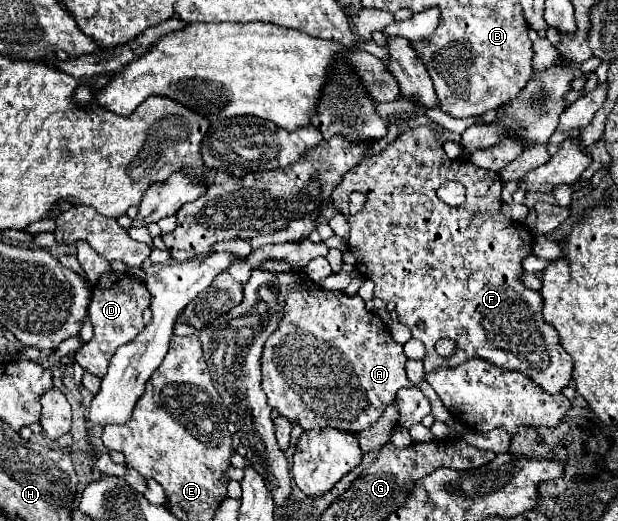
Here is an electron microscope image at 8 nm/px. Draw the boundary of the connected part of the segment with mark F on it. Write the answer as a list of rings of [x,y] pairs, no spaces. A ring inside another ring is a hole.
[[[417,127],[417,129],[411,129],[411,131],[407,131],[407,133],[401,133],[401,135],[399,135],[393,143],[389,143],[379,155],[365,159],[363,163],[359,163],[357,167],[353,167],[351,171],[345,173],[345,177],[341,179],[341,183],[337,185],[337,189],[331,193],[335,205],[341,209],[341,213],[343,213],[343,215],[349,213],[349,195],[351,195],[353,191],[361,191],[361,193],[367,197],[363,209],[361,209],[357,215],[349,215],[351,235],[349,235],[349,239],[347,239],[347,245],[349,245],[349,251],[357,257],[355,267],[357,267],[357,271],[359,271],[361,275],[363,275],[363,267],[365,267],[365,277],[375,283],[373,295],[375,295],[377,299],[381,299],[383,303],[393,303],[393,301],[395,301],[395,311],[397,311],[397,315],[399,315],[399,321],[411,329],[411,333],[413,333],[415,339],[423,341],[423,345],[425,345],[425,357],[423,357],[425,373],[431,373],[433,369],[439,369],[439,367],[453,367],[453,365],[459,365],[459,363],[463,363],[463,361],[467,361],[467,359],[479,357],[479,359],[485,359],[485,361],[489,361],[489,363],[493,363],[493,365],[497,365],[497,367],[503,367],[503,369],[517,369],[517,371],[529,375],[533,381],[537,381],[537,385],[541,385],[545,391],[549,391],[549,393],[559,393],[559,391],[563,391],[563,389],[571,383],[573,359],[571,359],[571,355],[561,347],[559,335],[557,335],[555,327],[551,327],[551,325],[545,323],[545,319],[543,319],[543,313],[541,313],[541,309],[543,309],[543,297],[541,297],[541,293],[539,293],[539,291],[531,291],[531,289],[527,289],[527,287],[521,283],[521,275],[523,275],[521,263],[523,263],[525,257],[533,255],[533,241],[535,241],[535,237],[533,237],[531,229],[527,229],[525,223],[517,223],[517,221],[513,221],[513,219],[509,219],[509,217],[505,217],[505,215],[501,213],[503,201],[501,201],[501,177],[499,177],[499,173],[495,173],[495,171],[485,171],[485,169],[481,169],[481,167],[477,167],[477,165],[473,165],[473,163],[469,163],[469,161],[465,161],[465,159],[449,159],[449,157],[445,155],[445,151],[443,151],[443,143],[445,143],[445,139],[439,137],[431,127]],[[445,181],[459,181],[459,183],[463,183],[463,185],[467,187],[467,201],[465,201],[463,205],[451,207],[451,205],[445,205],[443,201],[439,201],[439,197],[435,195],[435,191],[437,191],[437,187],[439,187],[441,183],[445,183]],[[439,339],[451,339],[451,341],[455,341],[455,353],[449,355],[449,357],[439,357],[437,351],[435,351],[435,343],[437,343]]]

